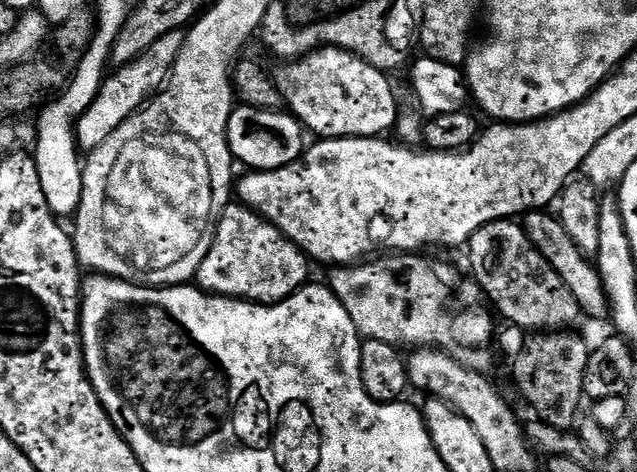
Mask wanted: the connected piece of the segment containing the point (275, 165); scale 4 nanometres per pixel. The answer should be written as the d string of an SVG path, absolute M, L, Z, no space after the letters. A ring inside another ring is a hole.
M239 104L231 112L226 124L225 144L230 144L229 156L235 162L243 161L250 171L279 169L288 163L297 161L304 152L302 133L304 126L293 113L272 109L257 109L251 105Z

